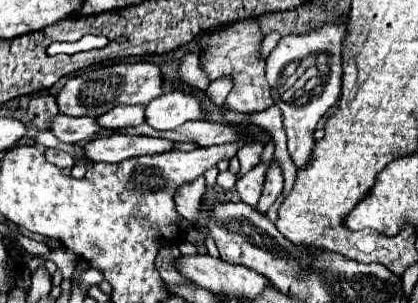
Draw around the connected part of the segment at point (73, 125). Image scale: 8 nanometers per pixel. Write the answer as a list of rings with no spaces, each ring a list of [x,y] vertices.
[[[58,115],[52,123],[52,133],[62,141],[62,143],[78,143],[78,141],[88,141],[92,139],[102,127],[98,125],[96,117],[68,117],[68,115]]]

